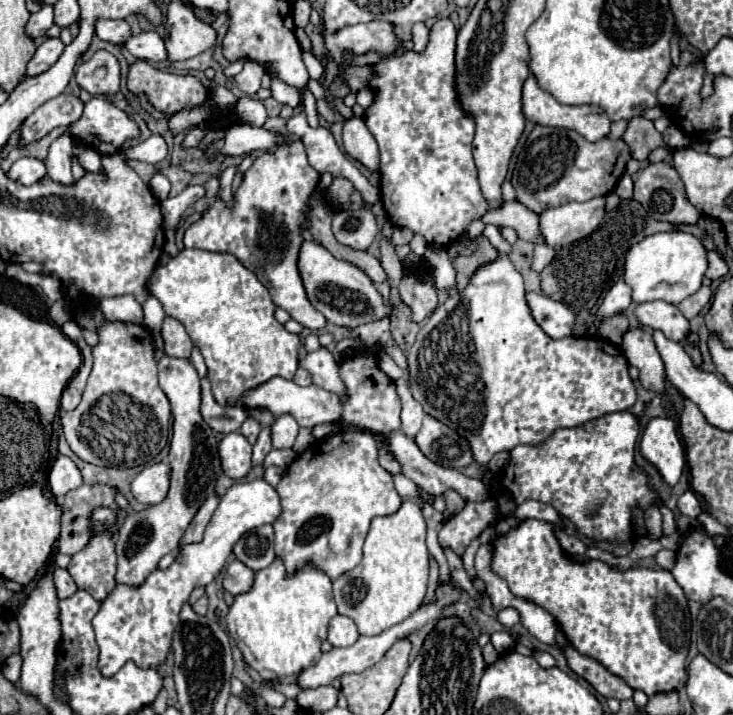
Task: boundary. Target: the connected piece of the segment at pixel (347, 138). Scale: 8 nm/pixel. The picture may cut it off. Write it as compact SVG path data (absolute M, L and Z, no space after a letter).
M353 117L343 125L343 145L347 155L361 161L369 171L379 169L379 149L361 117Z

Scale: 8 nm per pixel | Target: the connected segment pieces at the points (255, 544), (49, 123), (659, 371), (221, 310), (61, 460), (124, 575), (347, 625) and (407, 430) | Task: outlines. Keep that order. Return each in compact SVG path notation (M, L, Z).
M263 525L259 529L253 529L253 531L245 533L237 541L237 545L233 547L233 553L249 569L253 569L253 571L265 569L265 565L271 565L271 561L275 557L273 527L271 525Z
M61 93L41 107L37 107L19 127L21 129L21 145L37 143L41 137L51 133L57 127L71 125L81 117L83 101L71 93Z
M633 329L623 335L623 355L631 365L639 369L639 381L647 391L663 393L665 389L665 367L657 353L653 337L645 329Z
M183 249L165 267L157 267L153 271L151 279L147 281L147 289L163 303L163 309L169 317L185 325L191 341L201 349L201 355L207 363L213 395L219 405L237 405L245 391L263 385L271 377L291 379L295 375L299 367L299 335L289 333L281 323L275 321L275 305L269 297L269 291L257 281L255 273L245 269L233 255L201 249Z
M57 457L49 473L49 487L55 497L63 497L65 493L77 489L83 483L77 465L69 457Z
M163 353L159 359L159 385L171 401L173 411L173 441L169 451L171 465L171 489L163 503L153 505L145 511L133 511L115 539L117 553L117 575L115 581L121 585L139 587L145 579L157 569L157 563L163 555L173 553L179 547L179 541L195 517L201 503L215 491L215 481L221 475L221 463L217 457L217 433L205 425L199 405L199 375L189 359L179 359Z
M337 615L329 621L329 637L327 641L333 645L333 647L349 647L357 641L359 637L359 631L357 631L357 625L349 619L349 617L343 617L343 615Z
M407 377L403 379L397 379L397 391L399 391L399 397L401 397L401 431L409 437L415 437L421 429L421 423L423 423L423 417L425 417L425 411L423 407L413 399L409 387L405 385Z

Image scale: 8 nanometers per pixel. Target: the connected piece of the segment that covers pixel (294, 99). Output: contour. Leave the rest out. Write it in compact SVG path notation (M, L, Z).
M269 73L271 75L271 93L278 102L288 105L290 107L297 107L300 104L300 94L295 87L289 87L287 83L279 81L275 73Z

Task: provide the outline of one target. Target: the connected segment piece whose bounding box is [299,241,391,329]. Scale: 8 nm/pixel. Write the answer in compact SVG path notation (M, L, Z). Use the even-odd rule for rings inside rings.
M305 241L299 253L299 269L311 305L321 311L329 323L355 329L359 325L379 321L391 315L391 305L375 289L369 275L349 261L335 259L323 245Z

